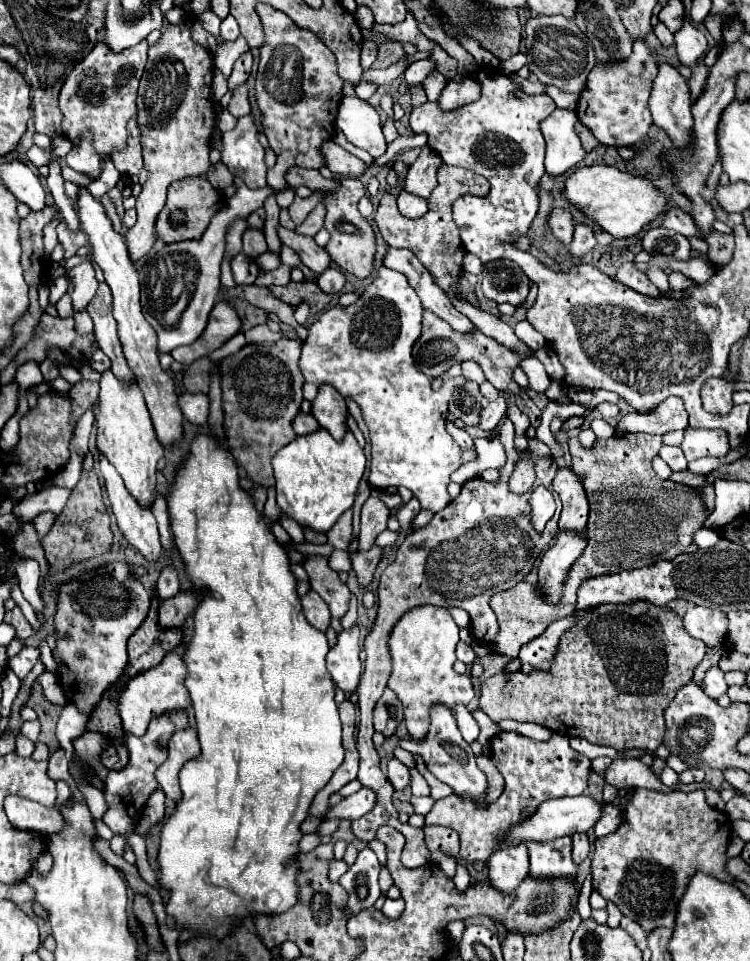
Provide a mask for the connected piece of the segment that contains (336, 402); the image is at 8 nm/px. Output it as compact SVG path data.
M323 387L323 391L319 391L313 403L311 413L315 415L319 425L333 435L335 441L343 441L345 433L349 431L347 427L349 409L345 399L339 395L339 391L335 391L333 387Z

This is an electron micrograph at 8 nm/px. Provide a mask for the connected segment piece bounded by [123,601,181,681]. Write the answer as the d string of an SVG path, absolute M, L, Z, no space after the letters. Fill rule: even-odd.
M157 601L151 603L151 609L139 631L129 637L129 663L123 673L125 681L159 665L163 657L181 643L181 629L161 629L157 625L157 609L153 607L157 607Z

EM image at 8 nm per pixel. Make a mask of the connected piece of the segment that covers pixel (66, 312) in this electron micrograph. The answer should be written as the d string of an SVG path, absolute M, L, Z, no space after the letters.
M65 293L65 295L57 301L57 313L59 313L59 317L69 317L69 315L73 315L73 301L71 301L69 293Z

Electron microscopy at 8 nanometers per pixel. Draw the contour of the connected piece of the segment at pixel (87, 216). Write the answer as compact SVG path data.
M81 187L79 191L79 221L81 221L81 229L87 233L89 237L89 245L91 245L91 255L93 261L103 269L105 273L105 281L111 287L113 293L113 317L117 321L117 333L119 333L119 341L125 353L125 359L135 375L135 381L139 385L139 389L143 391L147 409L151 413L153 419L153 427L157 431L157 437L163 445L169 445L173 441L177 441L183 435L183 427L181 427L181 419L183 413L179 409L177 403L177 393L173 387L171 377L161 369L159 365L159 353L157 353L157 335L155 329L147 323L147 319L141 313L141 305L139 305L139 273L135 269L135 265L129 259L129 251L125 245L125 239L121 233L115 233L115 229L111 227L111 221L107 219L103 205L91 197L91 193Z

